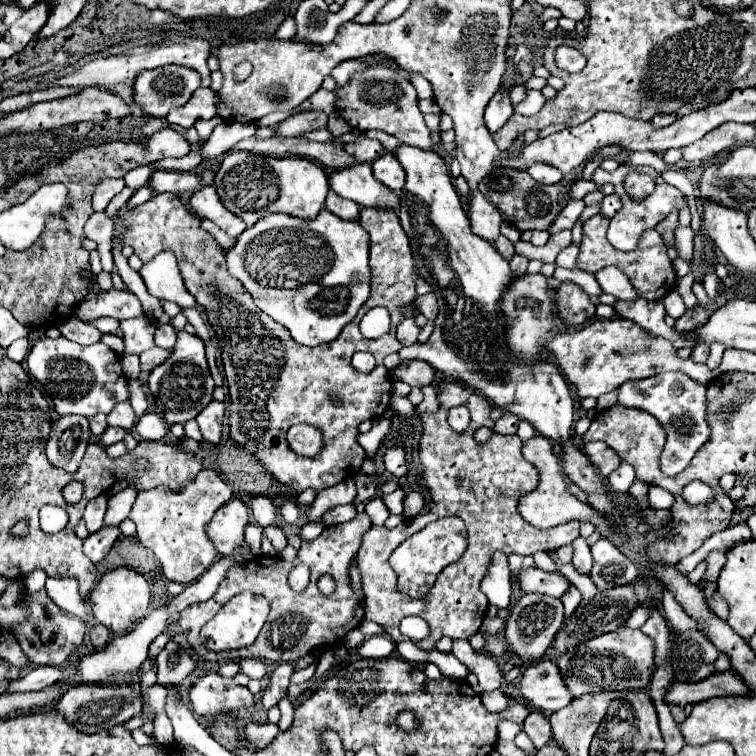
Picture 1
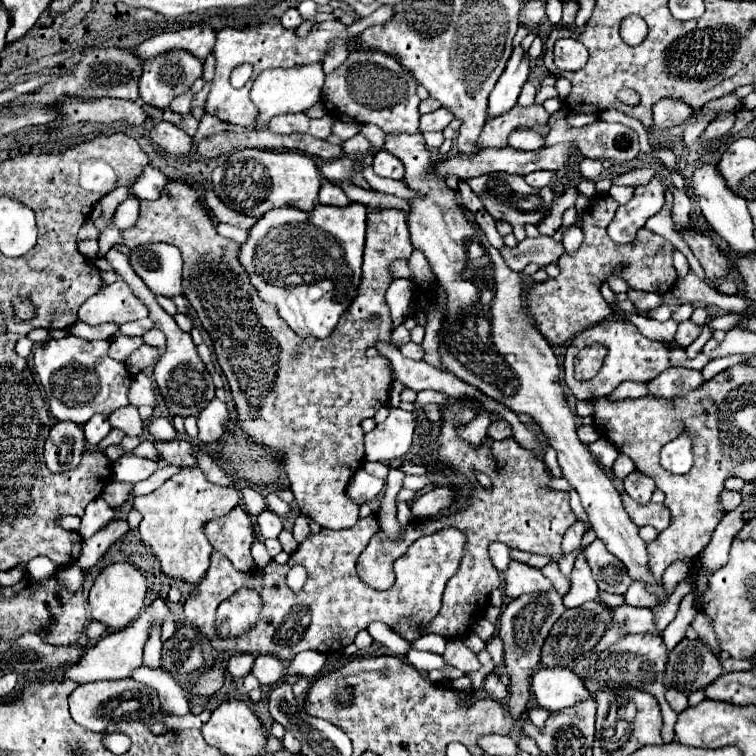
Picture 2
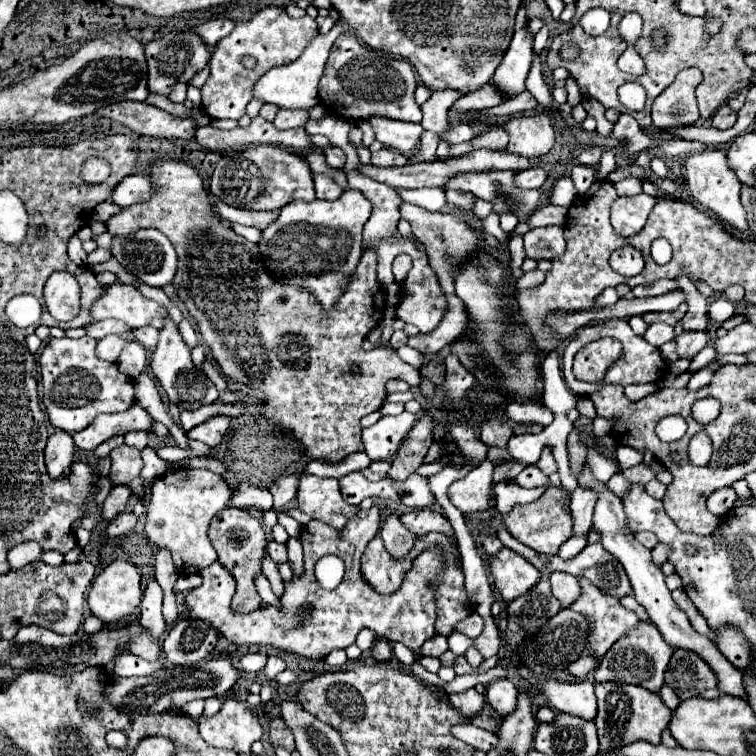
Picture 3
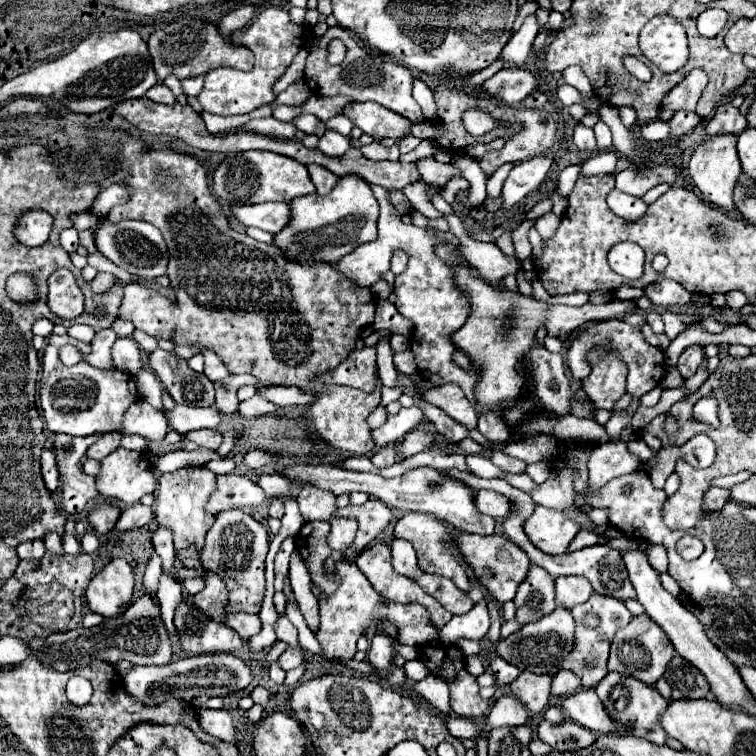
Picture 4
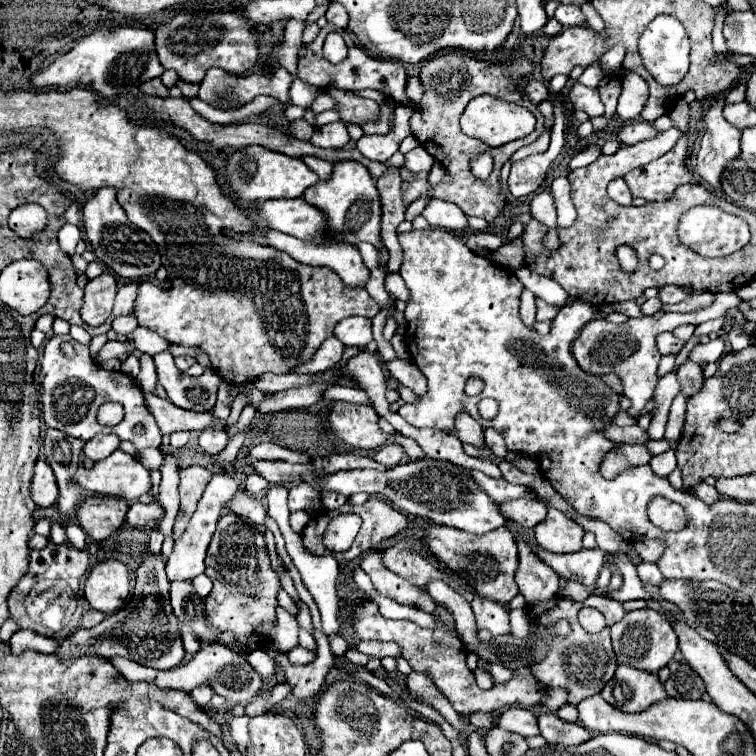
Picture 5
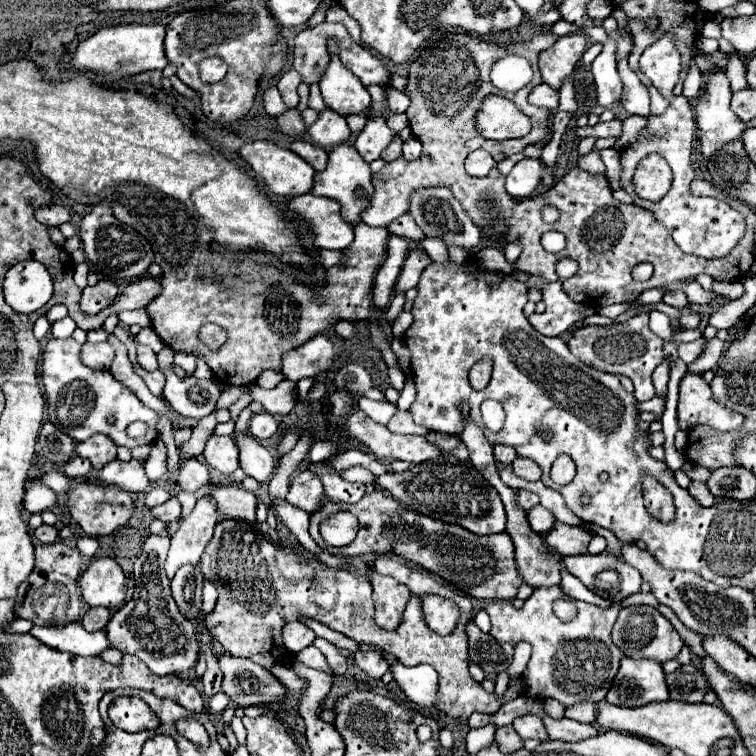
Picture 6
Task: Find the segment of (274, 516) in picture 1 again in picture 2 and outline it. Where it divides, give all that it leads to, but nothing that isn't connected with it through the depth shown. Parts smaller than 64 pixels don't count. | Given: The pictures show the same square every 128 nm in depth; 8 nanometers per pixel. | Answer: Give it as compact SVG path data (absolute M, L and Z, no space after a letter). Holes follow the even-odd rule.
M244 488L242 494L244 494L244 508L250 512L250 516L260 516L268 508L266 498L260 492L252 488Z

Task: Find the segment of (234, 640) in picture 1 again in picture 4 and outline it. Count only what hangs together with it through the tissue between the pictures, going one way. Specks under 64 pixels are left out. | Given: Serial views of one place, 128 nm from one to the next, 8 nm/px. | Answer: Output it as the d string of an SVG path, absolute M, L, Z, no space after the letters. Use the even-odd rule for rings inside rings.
M234 508L216 514L214 526L206 534L206 546L202 552L202 566L218 572L230 592L228 612L252 612L258 614L264 598L264 552L268 552L268 530L250 514Z

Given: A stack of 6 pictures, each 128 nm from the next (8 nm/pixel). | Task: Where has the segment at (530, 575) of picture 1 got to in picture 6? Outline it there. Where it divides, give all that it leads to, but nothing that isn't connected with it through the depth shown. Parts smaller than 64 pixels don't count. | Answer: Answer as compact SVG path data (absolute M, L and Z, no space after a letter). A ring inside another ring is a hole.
M380 490L366 494L356 504L344 504L344 502L334 504L324 496L322 508L310 516L310 536L326 552L342 556L342 558L360 556L364 552L366 554L394 552L406 560L416 562L418 566L434 574L440 574L446 582L454 584L458 590L474 598L482 598L482 600L512 600L522 584L516 572L514 556L512 556L512 538L506 532L490 534L490 536L476 536L458 524L446 524L442 520L432 520L424 514L412 512L404 508L398 500L394 500L392 496ZM338 510L352 512L360 522L360 530L352 544L344 548L330 548L328 544L322 542L318 526L322 520L326 520Z

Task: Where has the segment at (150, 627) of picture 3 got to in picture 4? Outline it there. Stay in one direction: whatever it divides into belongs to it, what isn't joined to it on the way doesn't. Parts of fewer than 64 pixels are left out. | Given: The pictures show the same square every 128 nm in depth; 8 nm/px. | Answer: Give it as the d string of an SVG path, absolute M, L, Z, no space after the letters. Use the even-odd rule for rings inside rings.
M154 554L148 562L148 568L144 572L144 588L150 592L150 594L156 594L158 592L158 582L160 582L160 576L162 576L162 568L160 568L160 558Z

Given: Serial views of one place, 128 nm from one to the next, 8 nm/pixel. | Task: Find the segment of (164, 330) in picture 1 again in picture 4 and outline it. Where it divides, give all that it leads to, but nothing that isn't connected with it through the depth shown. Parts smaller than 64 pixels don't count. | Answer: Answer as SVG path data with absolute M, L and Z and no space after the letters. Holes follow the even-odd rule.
M134 330L134 334L132 334L132 338L138 342L138 346L144 350L144 352L154 352L156 348L158 348L158 342L156 342L156 338L154 336L150 336L150 334L146 334L146 332L142 332L142 330Z

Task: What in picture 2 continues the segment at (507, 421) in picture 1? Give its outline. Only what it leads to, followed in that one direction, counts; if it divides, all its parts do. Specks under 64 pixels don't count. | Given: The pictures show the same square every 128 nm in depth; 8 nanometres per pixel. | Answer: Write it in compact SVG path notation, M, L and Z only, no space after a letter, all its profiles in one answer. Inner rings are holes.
M498 418L498 420L494 420L494 422L490 424L490 428L488 428L488 436L492 436L494 440L504 440L504 438L512 436L512 428L510 428L510 424L508 424L506 420Z

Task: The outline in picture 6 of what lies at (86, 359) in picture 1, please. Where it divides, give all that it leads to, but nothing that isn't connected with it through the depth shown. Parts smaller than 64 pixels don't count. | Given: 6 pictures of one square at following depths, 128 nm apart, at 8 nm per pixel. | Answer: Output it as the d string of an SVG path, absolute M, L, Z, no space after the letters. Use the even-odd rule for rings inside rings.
M50 338L44 350L42 360L42 384L48 404L48 420L68 436L72 436L76 442L84 442L92 434L106 434L114 440L118 446L136 448L136 446L150 446L156 440L156 422L158 414L150 408L144 408L144 404L134 396L130 388L126 388L122 382L118 382L110 372L106 370L92 370L80 362L80 344L74 338ZM114 416L116 422L108 424L106 418ZM142 420L148 424L148 432L140 440L132 440L126 434L126 426L130 422Z

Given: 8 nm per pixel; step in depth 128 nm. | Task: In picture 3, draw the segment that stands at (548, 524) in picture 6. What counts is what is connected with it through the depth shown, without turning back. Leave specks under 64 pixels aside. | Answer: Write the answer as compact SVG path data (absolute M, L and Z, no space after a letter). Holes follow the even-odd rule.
M484 460L478 466L474 466L464 478L456 480L448 488L450 502L464 514L486 510L490 506L488 494L492 488L492 472L494 464L490 460Z

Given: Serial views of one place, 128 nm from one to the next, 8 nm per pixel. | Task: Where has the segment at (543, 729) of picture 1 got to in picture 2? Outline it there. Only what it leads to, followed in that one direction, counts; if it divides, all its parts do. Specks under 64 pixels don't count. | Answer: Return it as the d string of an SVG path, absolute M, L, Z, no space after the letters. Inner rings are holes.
M532 708L532 710L528 710L528 720L536 726L536 728L544 728L542 724L546 722L546 718L548 718L548 710L542 710L542 708Z

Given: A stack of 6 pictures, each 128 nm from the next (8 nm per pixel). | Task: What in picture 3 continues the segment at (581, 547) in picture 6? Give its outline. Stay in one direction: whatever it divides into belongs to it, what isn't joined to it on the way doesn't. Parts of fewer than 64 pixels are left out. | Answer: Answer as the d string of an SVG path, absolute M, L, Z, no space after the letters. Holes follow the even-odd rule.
M552 486L532 504L518 504L508 514L496 512L490 518L490 528L496 534L500 530L500 526L504 526L516 540L520 540L528 548L552 556L552 554L558 554L558 548L572 536L572 516L566 510L568 502L570 502L570 498L564 496L564 492L560 488Z

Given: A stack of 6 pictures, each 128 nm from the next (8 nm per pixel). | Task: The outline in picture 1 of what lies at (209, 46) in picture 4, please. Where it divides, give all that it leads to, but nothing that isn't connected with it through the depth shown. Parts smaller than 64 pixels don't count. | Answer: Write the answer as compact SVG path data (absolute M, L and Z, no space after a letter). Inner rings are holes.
M160 66L140 72L134 82L134 102L146 116L164 120L170 110L180 108L200 86L200 74L180 66Z

